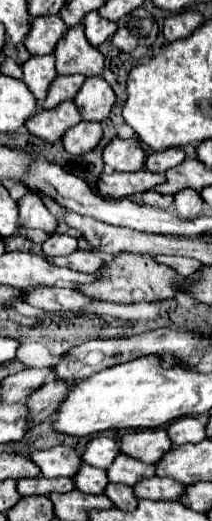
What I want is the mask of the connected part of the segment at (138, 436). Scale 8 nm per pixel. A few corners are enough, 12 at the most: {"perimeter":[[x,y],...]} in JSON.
{"perimeter":[[166,429],[122,437],[122,453],[158,463],[174,449]]}

